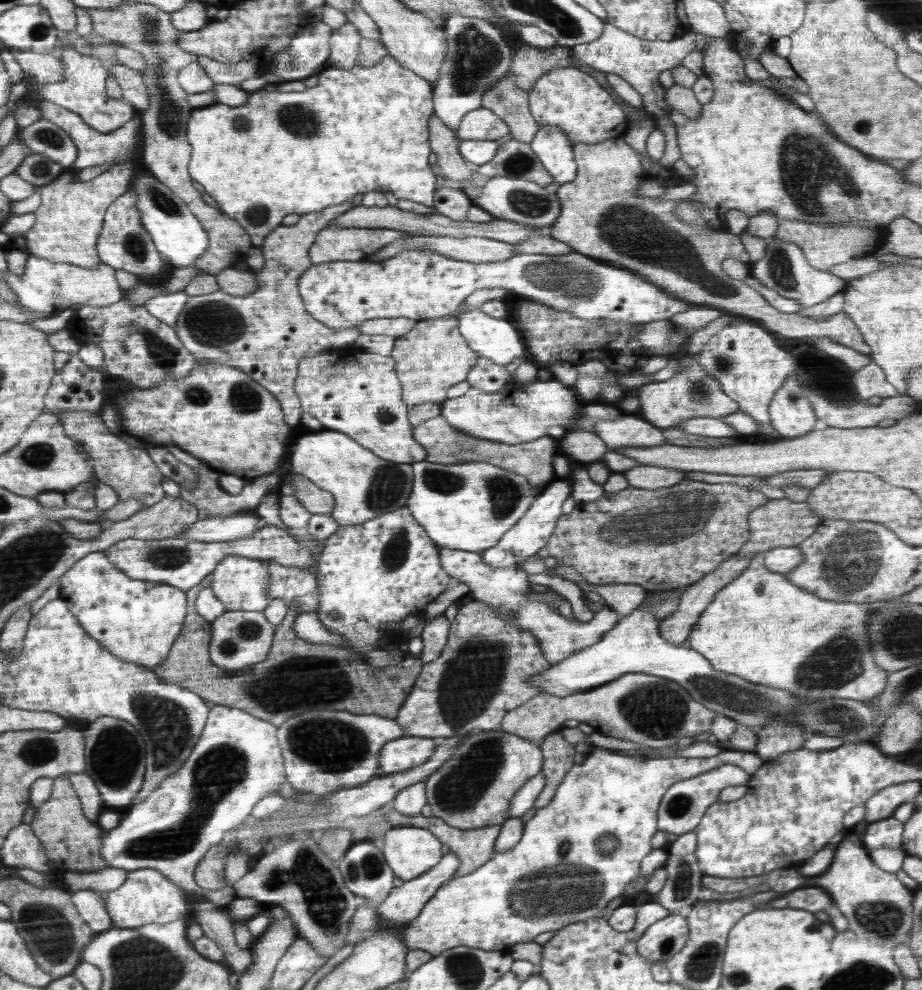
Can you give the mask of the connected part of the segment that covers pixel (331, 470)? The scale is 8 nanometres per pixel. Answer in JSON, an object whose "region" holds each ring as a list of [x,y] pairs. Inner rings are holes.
{"region":[[[327,430],[326,434],[318,432],[318,434],[299,435],[297,442],[291,447],[292,468],[290,473],[304,476],[316,486],[333,494],[335,505],[330,515],[336,520],[336,524],[340,528],[342,526],[364,524],[367,520],[372,520],[377,516],[386,514],[386,512],[394,512],[394,510],[404,507],[413,488],[412,465],[384,460],[343,432]]]}

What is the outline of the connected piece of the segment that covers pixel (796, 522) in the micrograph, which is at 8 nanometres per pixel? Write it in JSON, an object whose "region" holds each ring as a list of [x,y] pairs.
{"region":[[[768,499],[766,504],[750,511],[748,516],[748,526],[750,526],[750,537],[746,543],[737,550],[738,556],[750,556],[750,554],[765,553],[778,547],[796,547],[803,540],[806,540],[822,520],[810,510],[810,506],[805,502],[792,502],[784,499]]]}

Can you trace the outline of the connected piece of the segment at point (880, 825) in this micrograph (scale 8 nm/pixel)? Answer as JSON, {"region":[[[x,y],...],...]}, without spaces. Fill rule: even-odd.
{"region":[[[894,817],[867,824],[860,839],[868,852],[882,848],[898,848],[902,845],[903,823]]]}

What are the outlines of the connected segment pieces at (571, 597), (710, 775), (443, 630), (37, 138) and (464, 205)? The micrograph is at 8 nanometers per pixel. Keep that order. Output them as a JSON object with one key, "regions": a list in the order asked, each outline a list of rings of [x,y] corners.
{"regions":[[[[545,572],[530,574],[527,581],[530,582],[529,585],[546,585],[554,592],[562,594],[570,603],[577,621],[589,622],[593,618],[594,612],[589,609],[583,592],[576,583]]],[[[722,764],[710,772],[687,778],[675,782],[668,787],[666,794],[662,796],[660,807],[657,811],[657,827],[659,831],[670,832],[676,836],[682,836],[686,832],[692,832],[696,826],[702,821],[704,814],[708,808],[711,808],[714,803],[718,802],[718,796],[724,788],[728,786],[745,785],[750,780],[751,775],[748,775],[746,770],[742,770],[740,766],[734,764]]],[[[438,614],[432,619],[427,619],[421,634],[423,651],[415,656],[422,664],[428,664],[436,660],[447,643],[450,630],[450,622],[445,614]]],[[[45,118],[20,128],[20,137],[30,147],[30,152],[49,156],[68,168],[72,167],[80,154],[80,149],[69,132]]],[[[443,185],[433,194],[433,208],[436,213],[451,220],[465,221],[466,212],[472,206],[472,201],[461,189]]]]}

